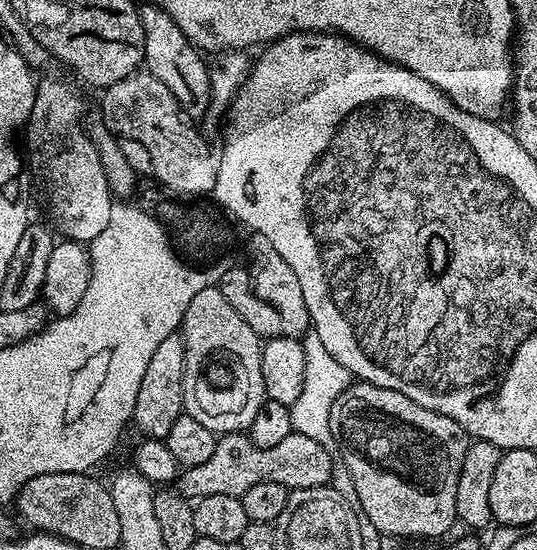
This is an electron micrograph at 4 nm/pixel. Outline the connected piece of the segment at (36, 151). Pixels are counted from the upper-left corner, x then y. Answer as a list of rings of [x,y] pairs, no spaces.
[[[41,80],[22,141],[28,144],[27,164],[28,161],[32,164],[33,171],[44,184],[55,232],[70,241],[90,243],[98,239],[106,223],[110,223],[114,198],[106,183],[106,171],[102,171],[102,159],[98,159],[98,151],[91,146],[85,126],[80,126],[83,117],[81,101],[62,82]]]

